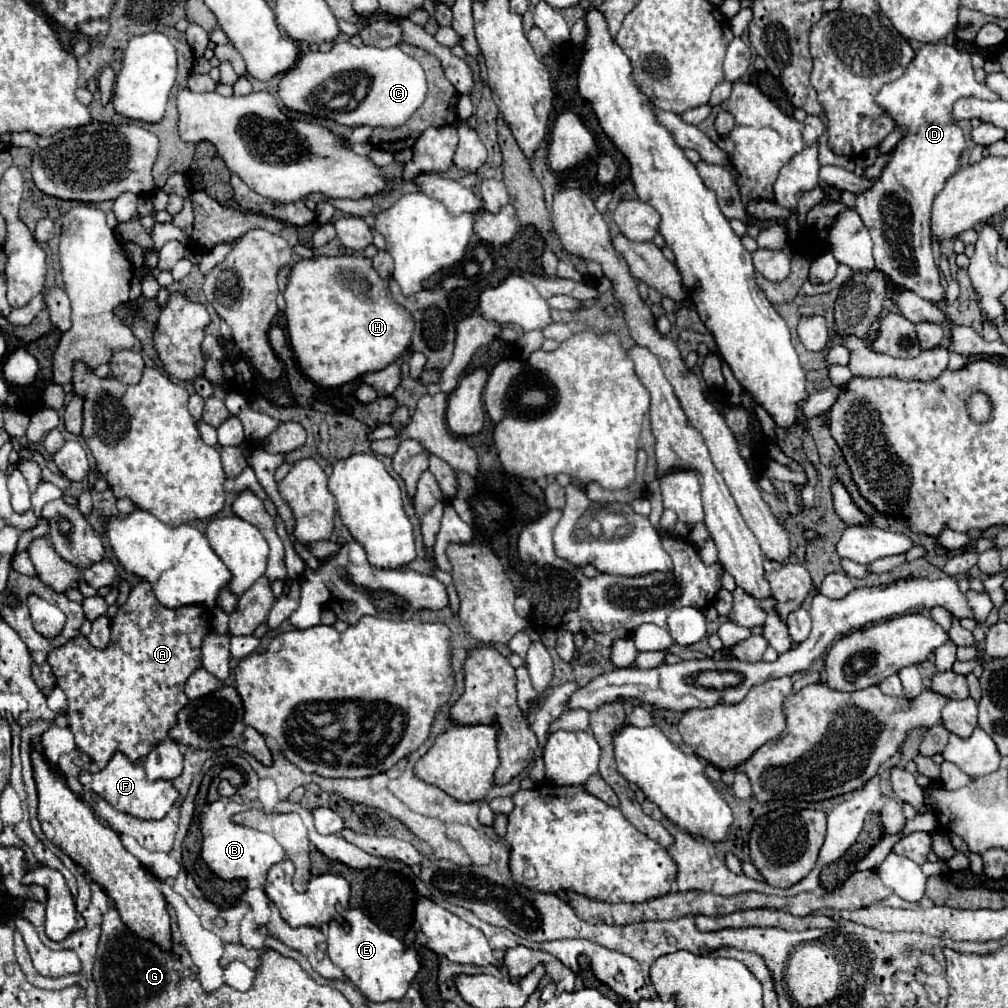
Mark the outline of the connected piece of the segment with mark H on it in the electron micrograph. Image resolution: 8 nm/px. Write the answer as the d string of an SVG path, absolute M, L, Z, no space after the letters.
M316 256L296 262L288 274L288 284L284 290L286 298L286 318L288 318L288 336L296 356L296 362L304 376L324 388L342 386L362 374L384 370L402 358L410 348L410 334L414 332L412 314L398 304L390 290L388 282L380 278L374 270L372 260L366 256Z

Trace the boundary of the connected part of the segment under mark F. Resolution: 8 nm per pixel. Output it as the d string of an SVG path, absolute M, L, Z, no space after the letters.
M116 752L114 758L108 762L108 766L98 774L82 772L80 782L84 786L90 786L100 798L106 798L106 802L110 802L110 806L114 806L116 810L126 810L126 814L134 814L134 818L146 818L146 820L162 820L178 798L178 792L172 786L172 782L168 780L148 782L142 762L134 764L120 752Z

